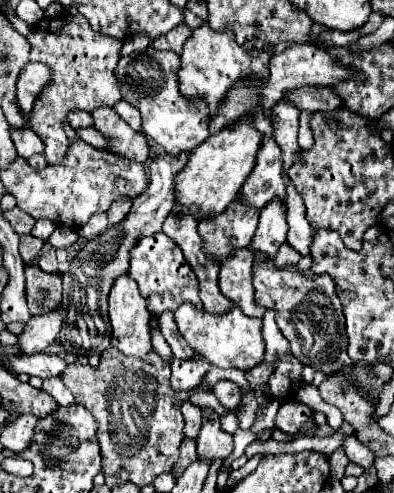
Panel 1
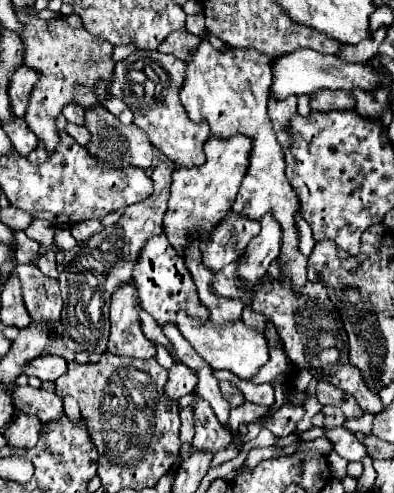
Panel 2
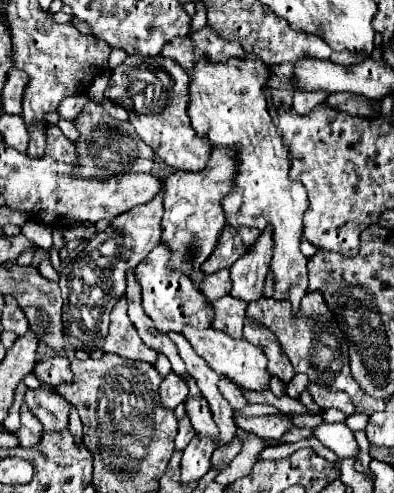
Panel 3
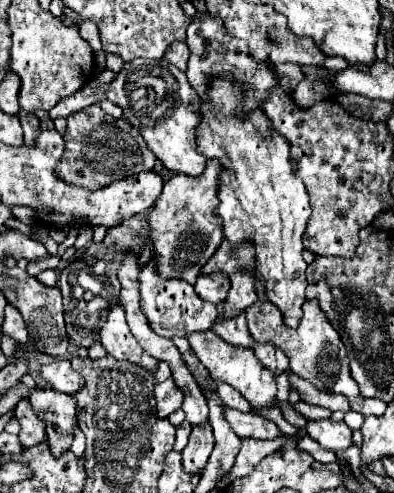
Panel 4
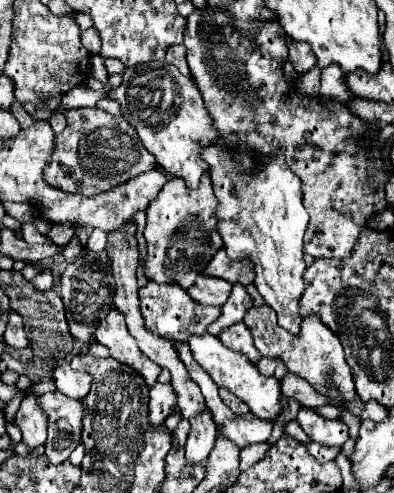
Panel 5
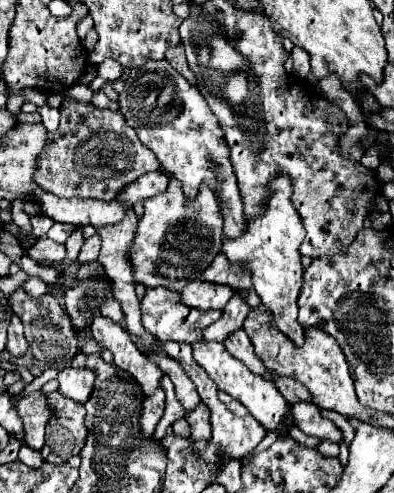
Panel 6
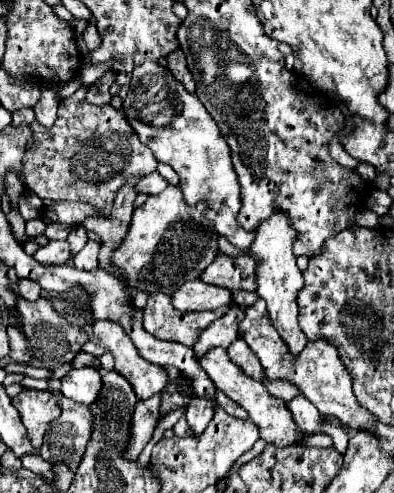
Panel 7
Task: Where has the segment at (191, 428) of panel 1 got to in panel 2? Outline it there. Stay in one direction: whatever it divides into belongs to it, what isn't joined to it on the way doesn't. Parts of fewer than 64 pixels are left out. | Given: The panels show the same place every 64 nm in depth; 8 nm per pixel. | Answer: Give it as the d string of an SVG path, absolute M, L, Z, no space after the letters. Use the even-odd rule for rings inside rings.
M192 406L182 408L180 416L182 416L182 428L180 428L182 432L180 432L180 440L182 440L182 442L190 442L192 436L194 436L194 416L192 416Z

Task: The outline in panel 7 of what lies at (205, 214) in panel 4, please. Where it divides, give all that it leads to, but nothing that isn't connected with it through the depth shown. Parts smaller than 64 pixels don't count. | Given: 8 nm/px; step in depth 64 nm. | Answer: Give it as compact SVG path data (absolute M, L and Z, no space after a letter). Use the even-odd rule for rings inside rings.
M168 186L162 194L150 196L140 208L134 210L132 216L132 224L128 230L126 240L118 246L118 250L112 254L112 262L124 270L124 276L128 278L128 282L132 284L132 288L144 290L148 294L152 292L166 292L172 294L176 292L176 288L180 288L180 284L188 282L188 280L196 280L200 278L200 274L212 264L212 260L218 256L218 238L220 234L214 232L212 222L204 216L208 212L208 204L204 204L204 200L196 206L190 206L184 202L180 186Z

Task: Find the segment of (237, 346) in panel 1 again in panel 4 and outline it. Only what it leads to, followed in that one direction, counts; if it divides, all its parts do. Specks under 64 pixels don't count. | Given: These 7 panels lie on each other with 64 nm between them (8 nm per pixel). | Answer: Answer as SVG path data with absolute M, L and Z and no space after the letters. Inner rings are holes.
M212 330L192 332L192 334L188 334L188 342L190 342L196 358L210 370L210 374L216 382L226 382L226 384L234 386L254 408L274 406L272 402L276 400L276 378L268 368L260 366L260 360L256 358L252 348L236 348L236 346L220 340L220 336L216 336Z

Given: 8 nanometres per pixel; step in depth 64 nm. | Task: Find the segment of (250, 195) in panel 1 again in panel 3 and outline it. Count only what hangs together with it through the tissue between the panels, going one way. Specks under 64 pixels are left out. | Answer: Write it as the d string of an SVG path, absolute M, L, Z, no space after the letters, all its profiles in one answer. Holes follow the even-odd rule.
M256 56L232 58L222 64L208 64L198 60L194 76L188 86L188 116L200 136L210 138L210 146L240 146L240 168L236 188L224 198L226 220L232 226L248 226L264 230L266 224L274 226L274 258L270 270L274 274L274 298L290 298L292 310L298 312L300 300L308 290L306 258L300 252L302 214L308 208L308 196L302 184L288 180L288 148L280 130L268 114L264 86L270 78L270 68Z

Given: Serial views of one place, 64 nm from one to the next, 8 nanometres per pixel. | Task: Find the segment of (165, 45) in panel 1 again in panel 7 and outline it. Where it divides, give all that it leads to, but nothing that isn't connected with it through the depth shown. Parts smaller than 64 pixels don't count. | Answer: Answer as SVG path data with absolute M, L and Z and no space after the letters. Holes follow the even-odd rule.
M178 48L178 50L170 52L170 54L166 56L166 60L168 60L168 68L170 68L170 72L176 76L176 80L180 80L180 82L186 86L188 92L194 92L196 82L194 82L194 78L192 78L192 72L190 72L188 66L186 66L184 52Z

